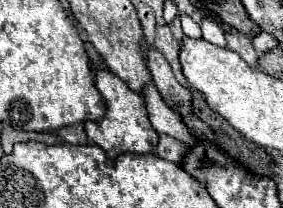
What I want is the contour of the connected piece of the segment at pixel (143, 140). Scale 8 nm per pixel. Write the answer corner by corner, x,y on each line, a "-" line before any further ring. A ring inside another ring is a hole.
97,70
95,84
99,88
99,92
103,94
103,98
107,100
107,114
105,114
105,118
101,118
97,122
85,122
85,132
87,132
89,140
93,144
101,146
109,158
119,158
125,152
133,152
133,154
155,152
159,134
153,130
153,126
149,122
145,100
139,94
135,94
111,70

